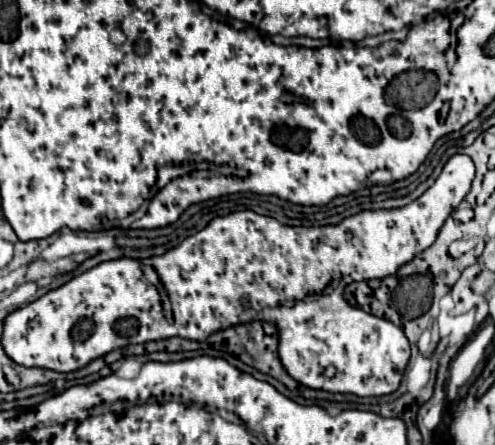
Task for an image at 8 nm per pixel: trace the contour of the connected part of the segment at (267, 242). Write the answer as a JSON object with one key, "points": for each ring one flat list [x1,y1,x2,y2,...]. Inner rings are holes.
{"points":[[453,155,447,165,443,167,441,175,437,177,437,181,413,203,401,207,401,209,377,209,377,211,361,211,359,215,353,215,353,217,347,217,343,223,339,225,329,225,329,227,285,227,281,225,277,219,271,219,271,217,263,217,263,215,257,215,253,211,241,211,241,213,231,213,227,217,215,217,203,231,187,237,179,247,167,251,165,255,161,257,149,257,149,259,143,259,143,261,137,261,137,259,113,259,113,261,105,261,105,263,99,263,97,267,73,277,69,283,65,283,63,287,55,289,55,291,49,291,45,293,43,297,39,297,37,301,13,311,7,319,5,319,5,329,3,329,3,349,5,353,19,365,23,367,41,367,41,369,51,369,51,371,59,371,59,373,69,373,69,371,77,371,77,369,83,369,85,365,89,365,93,359,97,357,103,357,107,353,111,353,113,349,121,349,125,345,133,345,133,343,147,343,147,341,161,341,161,339,169,339,169,337,183,337,183,339,193,339,193,341,205,341,209,335,213,335,215,331,221,331,221,329,227,329,227,327,233,327,233,325,239,325,243,323,241,321,241,313,245,309,251,309,251,313,255,315,255,319,259,321,273,321,281,333,281,351,279,351,279,357,281,357,281,363,283,367,287,369,287,373,299,381,301,385,305,387,311,387,311,389,323,389,323,391,331,391,331,393,353,393,353,395,359,395,359,397,377,397,377,395,387,395,387,393,393,393,399,383,401,383,401,377,403,377,403,371,409,363,409,355,411,355,411,349,409,349,409,341,405,337,405,333,401,331,401,327,393,325,391,321,387,319,377,319,375,315,369,315,361,309,353,309,345,299,343,299,343,289,345,285,349,285,351,281,365,281,365,279,381,279,381,277,387,277,387,275,395,275,397,269,405,263,409,263,415,255,419,255,421,251,425,251,435,239,437,239,437,233,439,229,443,227,445,219,453,213,453,209,465,199,465,195,469,193,471,189,471,181,475,177,475,167,473,167,473,161,467,157,467,155],[327,365,333,365,337,371,331,379,327,379,323,375,323,371,327,369]]}

